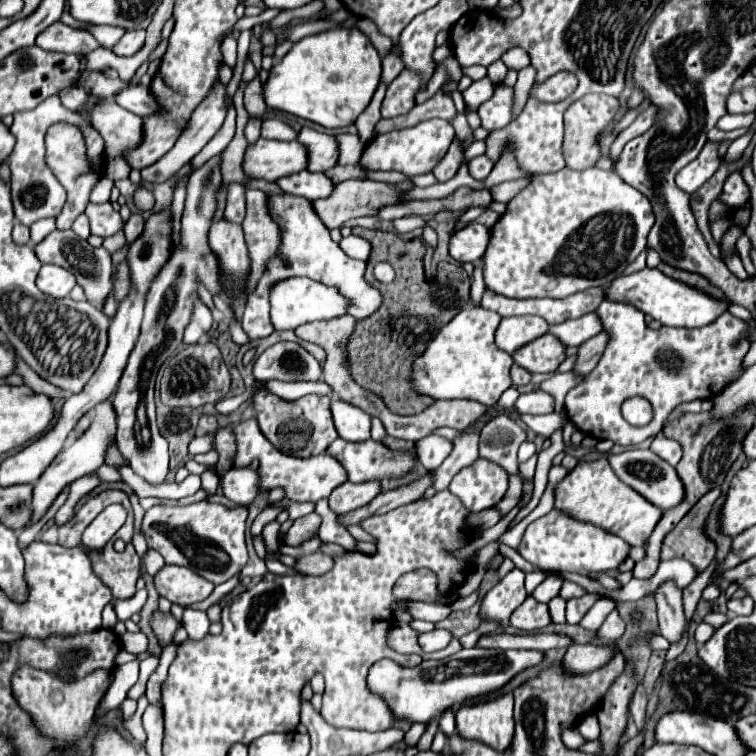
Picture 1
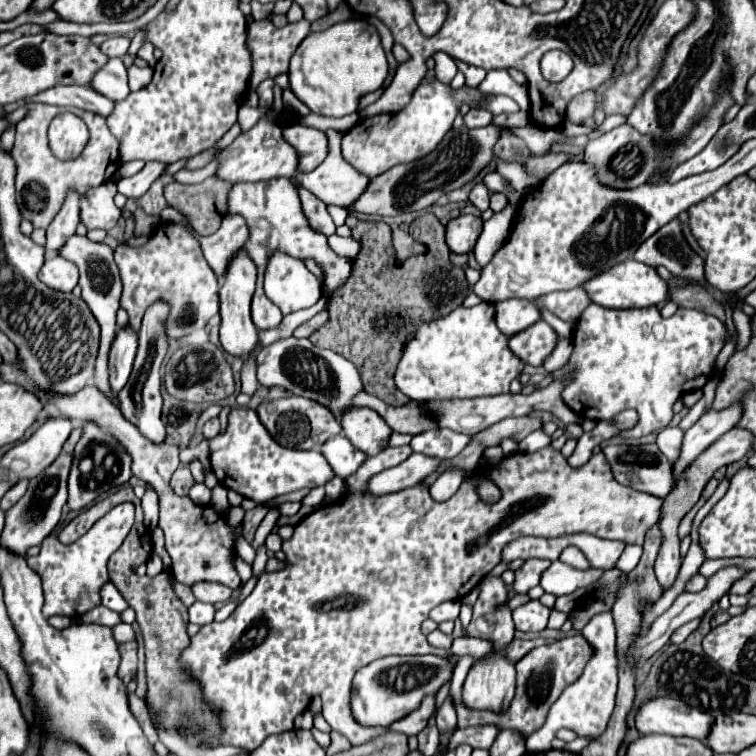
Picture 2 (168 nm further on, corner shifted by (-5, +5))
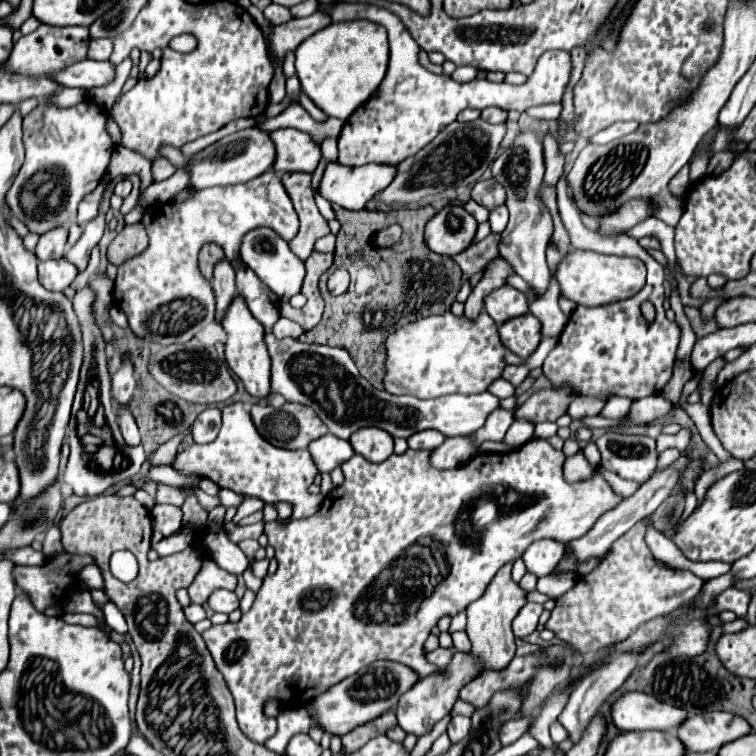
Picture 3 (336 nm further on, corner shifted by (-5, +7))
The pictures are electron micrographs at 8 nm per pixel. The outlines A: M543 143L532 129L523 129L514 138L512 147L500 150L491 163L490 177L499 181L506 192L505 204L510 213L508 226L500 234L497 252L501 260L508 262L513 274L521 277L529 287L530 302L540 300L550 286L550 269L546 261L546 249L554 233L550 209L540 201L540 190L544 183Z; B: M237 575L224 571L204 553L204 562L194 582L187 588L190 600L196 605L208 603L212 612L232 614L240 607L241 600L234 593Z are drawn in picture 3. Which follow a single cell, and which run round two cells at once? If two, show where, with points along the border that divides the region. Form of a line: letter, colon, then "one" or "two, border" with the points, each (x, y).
A: one
B: two, border (233, 590), (218, 588), (207, 601)

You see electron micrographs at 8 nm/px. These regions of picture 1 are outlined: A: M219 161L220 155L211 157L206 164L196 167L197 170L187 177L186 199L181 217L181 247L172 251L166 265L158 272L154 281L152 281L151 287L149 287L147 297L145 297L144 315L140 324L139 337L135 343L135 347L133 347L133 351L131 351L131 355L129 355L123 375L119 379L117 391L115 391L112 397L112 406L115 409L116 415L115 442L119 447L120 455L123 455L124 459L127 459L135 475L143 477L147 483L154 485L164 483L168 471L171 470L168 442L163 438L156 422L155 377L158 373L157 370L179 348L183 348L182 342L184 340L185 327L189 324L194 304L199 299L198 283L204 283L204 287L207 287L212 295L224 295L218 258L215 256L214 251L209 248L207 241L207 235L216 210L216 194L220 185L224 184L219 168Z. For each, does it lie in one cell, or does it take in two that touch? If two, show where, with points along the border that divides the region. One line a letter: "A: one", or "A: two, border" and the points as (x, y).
A: one

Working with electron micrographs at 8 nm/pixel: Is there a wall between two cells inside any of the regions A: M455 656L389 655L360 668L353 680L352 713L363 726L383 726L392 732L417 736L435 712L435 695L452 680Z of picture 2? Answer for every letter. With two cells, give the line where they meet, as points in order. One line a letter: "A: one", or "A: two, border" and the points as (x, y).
A: two, border (434, 696), (428, 695), (417, 708), (395, 720), (387, 728)

